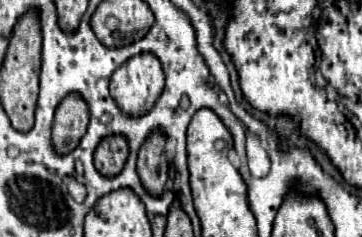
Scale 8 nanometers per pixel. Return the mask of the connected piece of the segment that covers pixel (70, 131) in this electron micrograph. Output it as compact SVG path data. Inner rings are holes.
M69 94L55 112L53 122L53 148L57 154L67 154L79 146L89 124L89 108L77 94Z

